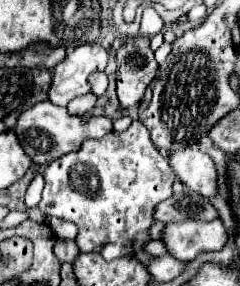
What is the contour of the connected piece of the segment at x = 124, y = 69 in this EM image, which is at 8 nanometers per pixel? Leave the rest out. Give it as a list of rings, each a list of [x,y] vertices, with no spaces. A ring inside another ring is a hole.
[[[135,37],[127,41],[117,51],[117,97],[121,107],[135,105],[135,99],[141,99],[147,85],[155,79],[157,61],[149,49],[149,39]]]

